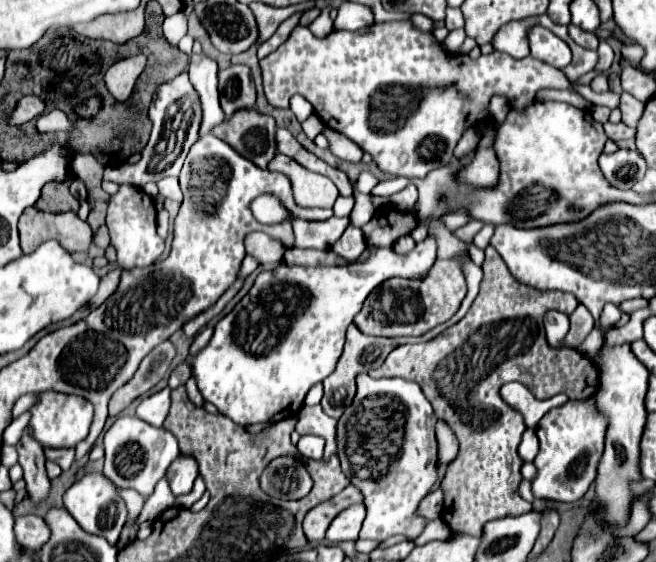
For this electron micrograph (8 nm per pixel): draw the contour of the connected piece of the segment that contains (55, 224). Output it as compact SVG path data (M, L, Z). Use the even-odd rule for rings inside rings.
M32 206L26 210L18 222L20 230L20 246L24 254L34 252L38 246L38 234L42 240L58 240L68 252L84 252L92 242L90 226L80 220L74 212L49 213Z

